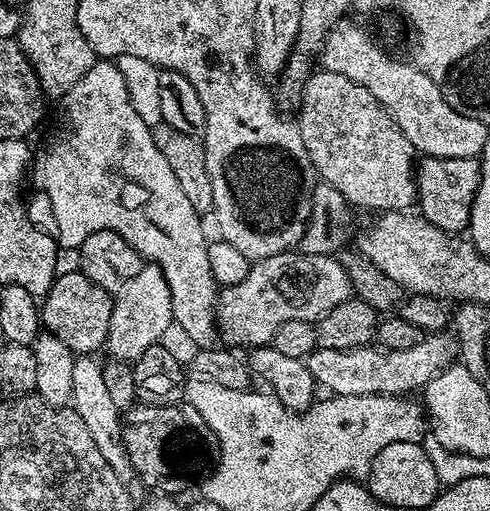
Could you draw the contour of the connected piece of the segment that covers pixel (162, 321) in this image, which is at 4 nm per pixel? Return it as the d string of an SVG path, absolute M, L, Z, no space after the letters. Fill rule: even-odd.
M156 263L142 264L139 275L127 279L121 289L116 290L111 311L111 327L107 342L108 356L115 361L134 362L147 351L147 347L158 344L161 337L174 324L171 307L171 291L167 279Z

